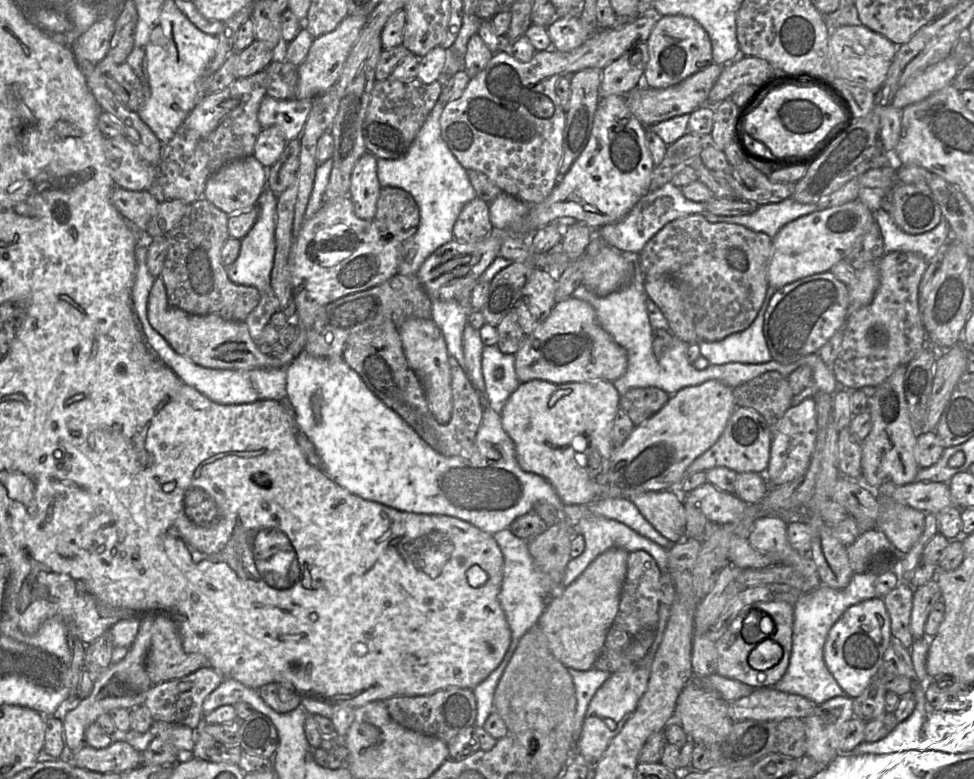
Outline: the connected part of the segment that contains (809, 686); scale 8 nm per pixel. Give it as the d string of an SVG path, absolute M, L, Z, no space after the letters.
M873 572L854 574L845 588L821 585L797 600L794 604L790 663L786 674L773 689L816 708L825 707L830 700L845 695L825 666L824 645L831 628L849 607L878 597L875 590L877 576Z

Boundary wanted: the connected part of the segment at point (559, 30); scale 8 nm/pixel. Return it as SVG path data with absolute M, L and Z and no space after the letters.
M579 15L555 19L548 27L552 48L568 52L582 45L591 35L583 26Z

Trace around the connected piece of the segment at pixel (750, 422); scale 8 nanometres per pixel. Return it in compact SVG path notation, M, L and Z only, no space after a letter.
M736 407L716 443L697 457L686 469L685 475L714 467L726 467L736 473L755 472L764 475L768 468L771 433L761 414L752 408Z

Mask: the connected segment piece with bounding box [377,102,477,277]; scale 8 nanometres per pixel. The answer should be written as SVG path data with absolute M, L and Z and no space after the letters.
M436 102L413 143L404 156L398 159L377 159L377 175L381 187L397 187L409 192L415 199L420 213L420 222L416 233L401 245L398 274L414 276L426 259L439 247L454 239L454 224L463 207L477 197L469 180L466 169L450 151L441 135L440 117L445 105Z

